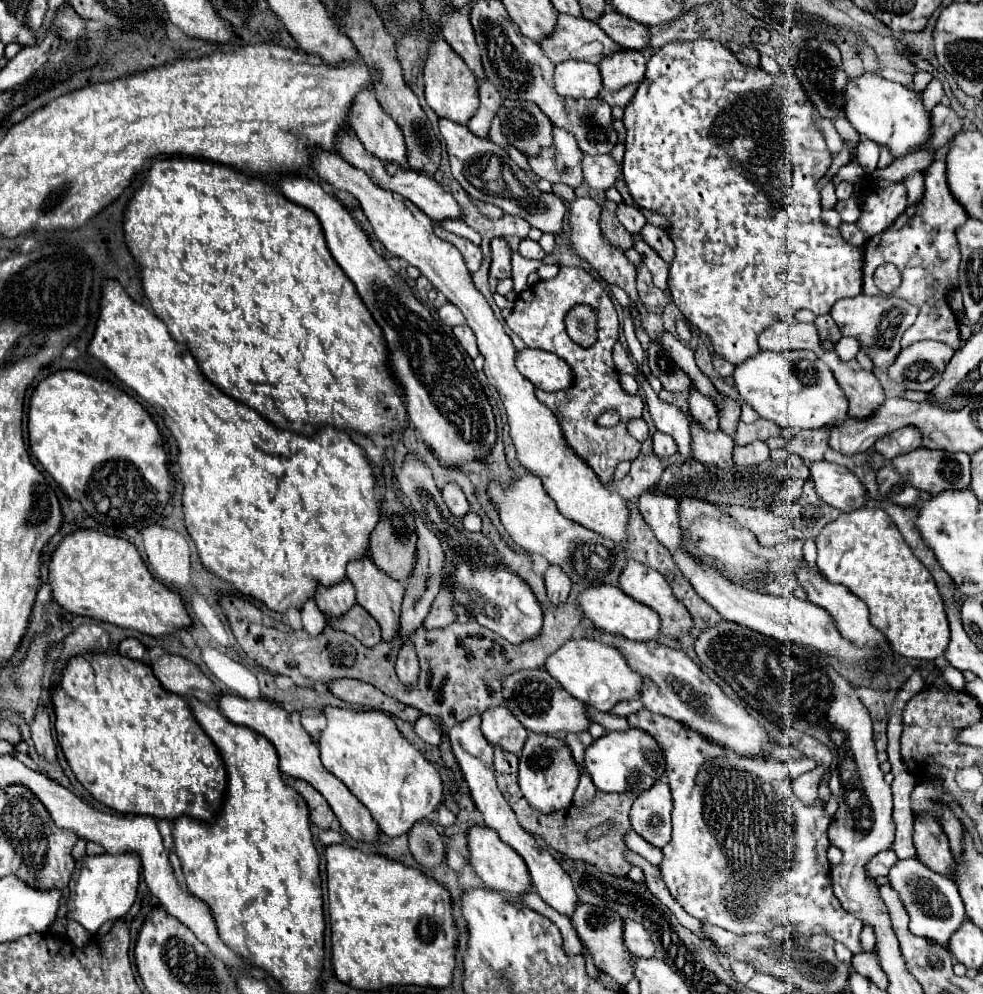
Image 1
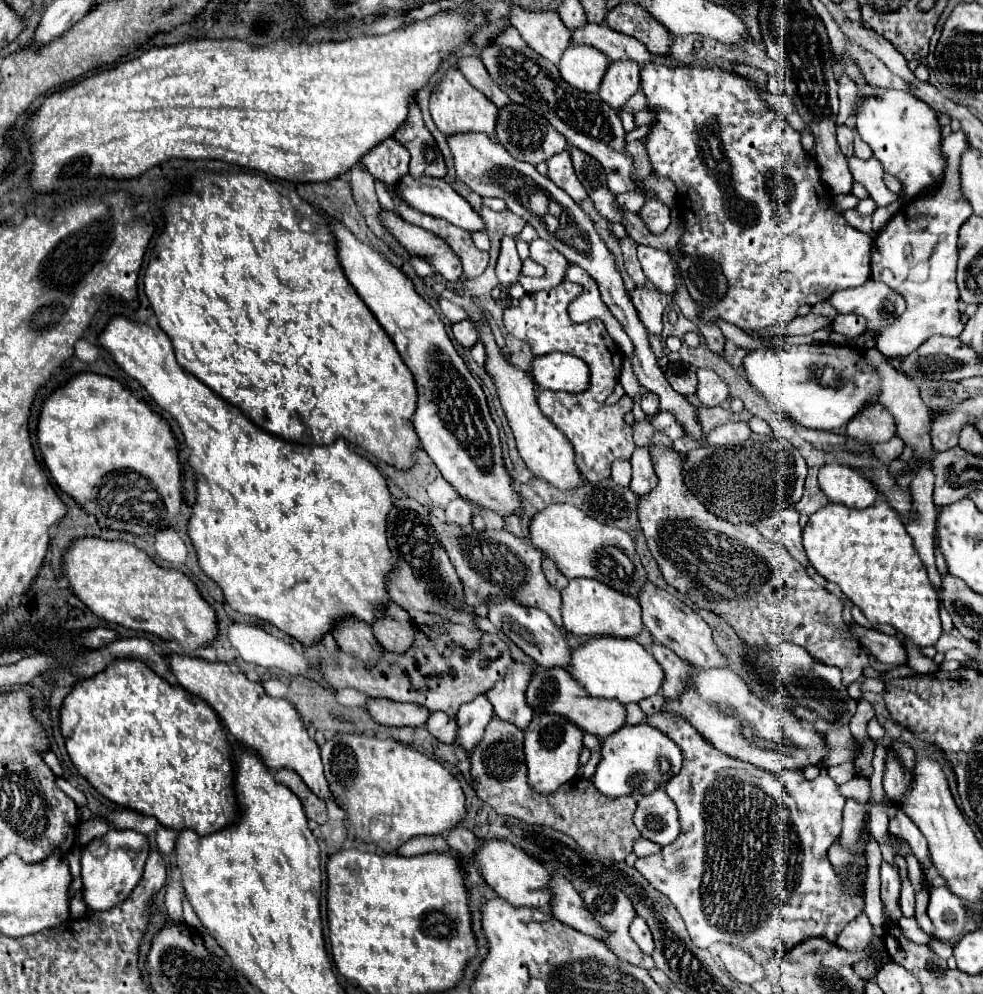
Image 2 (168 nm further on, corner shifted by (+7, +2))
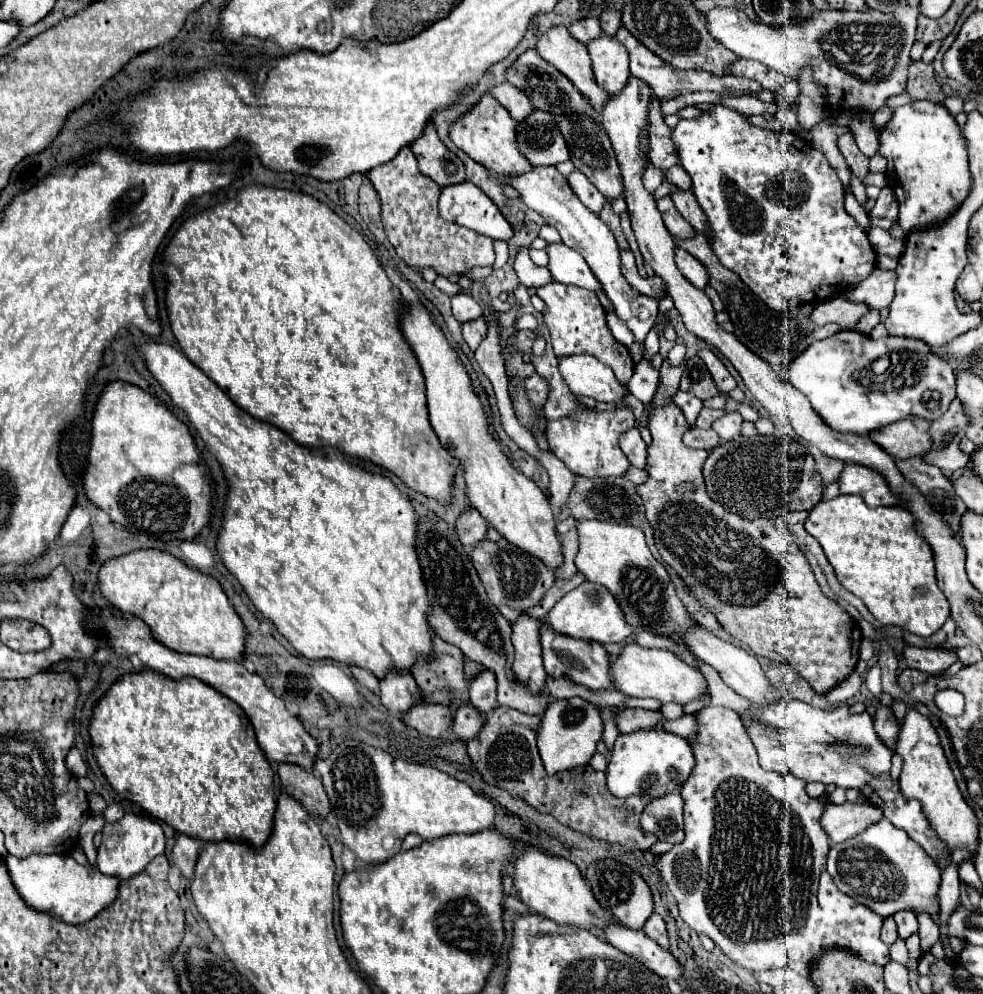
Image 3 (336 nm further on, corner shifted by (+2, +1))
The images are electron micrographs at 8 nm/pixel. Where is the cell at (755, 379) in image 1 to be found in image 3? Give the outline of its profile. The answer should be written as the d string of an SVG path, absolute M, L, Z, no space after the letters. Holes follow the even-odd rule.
M837 331L835 335L813 343L803 355L799 355L791 365L789 373L781 375L789 379L811 403L811 407L821 415L821 419L835 431L841 433L855 433L855 435L869 435L873 431L881 431L891 423L897 423L907 417L919 417L925 421L939 419L951 405L955 395L955 375L947 359L935 355L931 347L927 347L921 339L911 337L883 337L871 339L869 335L861 335L857 331ZM881 355L891 357L891 367L883 375L875 375L871 371L873 359Z

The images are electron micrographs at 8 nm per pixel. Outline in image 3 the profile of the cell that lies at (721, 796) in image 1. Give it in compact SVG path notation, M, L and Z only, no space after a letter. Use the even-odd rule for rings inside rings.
M703 707L695 717L699 723L699 737L697 737L697 741L691 741L691 747L693 747L693 755L695 755L697 765L695 765L691 777L687 779L687 783L681 787L681 797L685 801L685 841L681 845L675 845L669 853L657 857L661 877L665 879L669 891L675 895L675 899L679 903L681 919L697 933L711 937L715 941L715 945L719 945L719 949L731 961L735 961L737 965L741 965L749 971L769 971L769 969L789 967L789 969L809 977L813 965L823 957L823 953L827 949L851 951L867 963L881 963L881 965L889 963L889 945L885 945L879 939L883 919L879 915L873 915L873 911L869 911L867 907L861 907L857 901L853 901L843 891L839 891L835 887L833 879L829 879L829 873L825 869L825 861L827 861L827 853L829 853L829 837L825 835L825 831L819 825L819 817L823 813L823 799L811 799L805 793L805 781L801 781L793 775L781 775L775 771L765 771L757 761L755 747L749 741L737 713L723 709L723 707Z

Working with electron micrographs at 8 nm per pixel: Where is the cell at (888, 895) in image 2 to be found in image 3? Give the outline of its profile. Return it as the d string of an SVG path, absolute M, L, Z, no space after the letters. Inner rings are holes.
M901 911L901 913L893 915L893 919L895 919L895 923L897 923L899 939L903 939L903 941L905 941L907 937L911 937L913 933L917 933L917 931L919 931L917 917L915 917L913 913L909 913L909 911Z

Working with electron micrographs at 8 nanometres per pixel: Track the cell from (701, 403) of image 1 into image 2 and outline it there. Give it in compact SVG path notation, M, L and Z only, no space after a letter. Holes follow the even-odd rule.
M700 368L698 370L698 390L696 390L696 396L698 396L702 406L714 408L716 404L720 404L728 396L728 388L712 370Z

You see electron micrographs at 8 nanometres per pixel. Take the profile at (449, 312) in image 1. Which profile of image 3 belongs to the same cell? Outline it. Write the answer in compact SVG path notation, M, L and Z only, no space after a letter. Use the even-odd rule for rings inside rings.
M459 293L451 299L451 303L453 303L453 317L459 323L467 323L467 321L479 319L483 315L483 305L479 301L475 301L471 295Z

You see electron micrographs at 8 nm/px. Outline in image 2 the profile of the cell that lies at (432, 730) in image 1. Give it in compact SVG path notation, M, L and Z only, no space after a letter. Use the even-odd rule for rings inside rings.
M432 712L426 722L426 730L444 744L454 744L456 740L456 722L444 712Z

